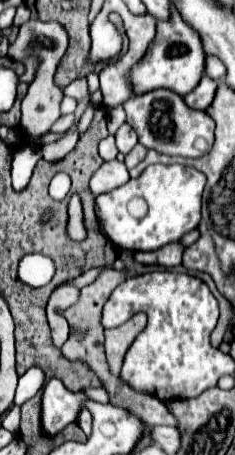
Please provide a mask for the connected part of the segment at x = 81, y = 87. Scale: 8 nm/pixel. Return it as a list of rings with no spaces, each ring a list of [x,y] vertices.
[[[86,78],[74,80],[74,84],[70,84],[68,88],[64,88],[64,94],[78,100],[78,108],[76,108],[76,120],[78,120],[78,118],[82,116],[84,108],[86,108],[86,102],[88,102],[88,86],[86,86]]]

